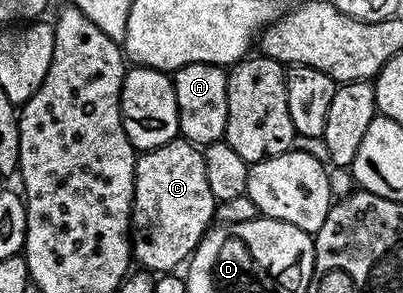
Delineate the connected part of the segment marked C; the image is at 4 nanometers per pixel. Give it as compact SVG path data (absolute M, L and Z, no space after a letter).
M180 137L172 139L167 145L159 145L155 149L138 154L135 165L135 191L133 193L133 221L131 224L131 255L137 259L142 268L150 273L173 273L178 270L177 266L184 264L193 250L197 248L205 232L209 230L215 219L215 200L211 193L211 185L207 185L207 169L205 168L205 156L202 148L195 143L188 143Z

